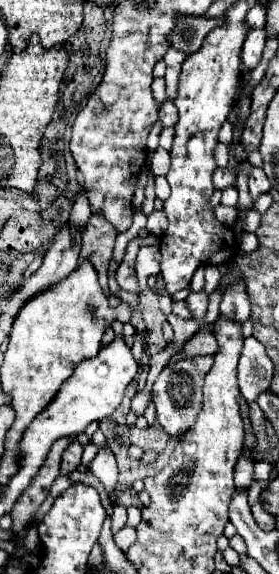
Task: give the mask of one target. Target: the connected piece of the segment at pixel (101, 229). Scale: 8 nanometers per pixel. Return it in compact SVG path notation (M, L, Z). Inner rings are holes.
M102 213L90 215L90 221L86 223L86 229L82 235L80 261L84 261L84 259L92 261L92 265L98 271L100 285L104 291L108 291L108 265L112 261L116 235L118 235L118 231L114 229L114 225L110 225L102 217Z

